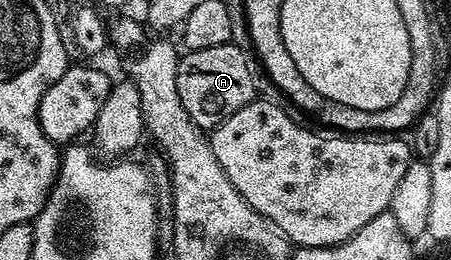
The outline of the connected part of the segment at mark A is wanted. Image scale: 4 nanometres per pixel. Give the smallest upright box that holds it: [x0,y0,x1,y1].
[178,42,257,129]

